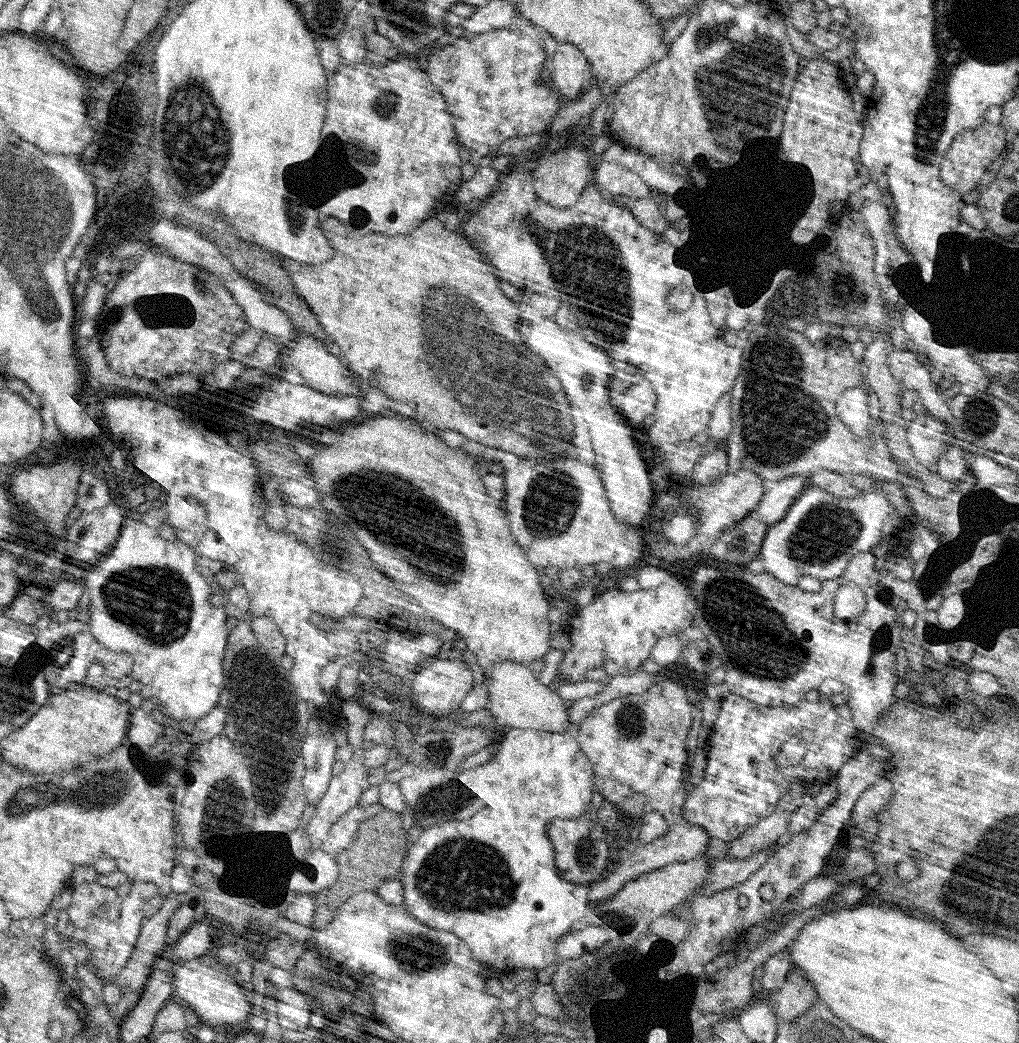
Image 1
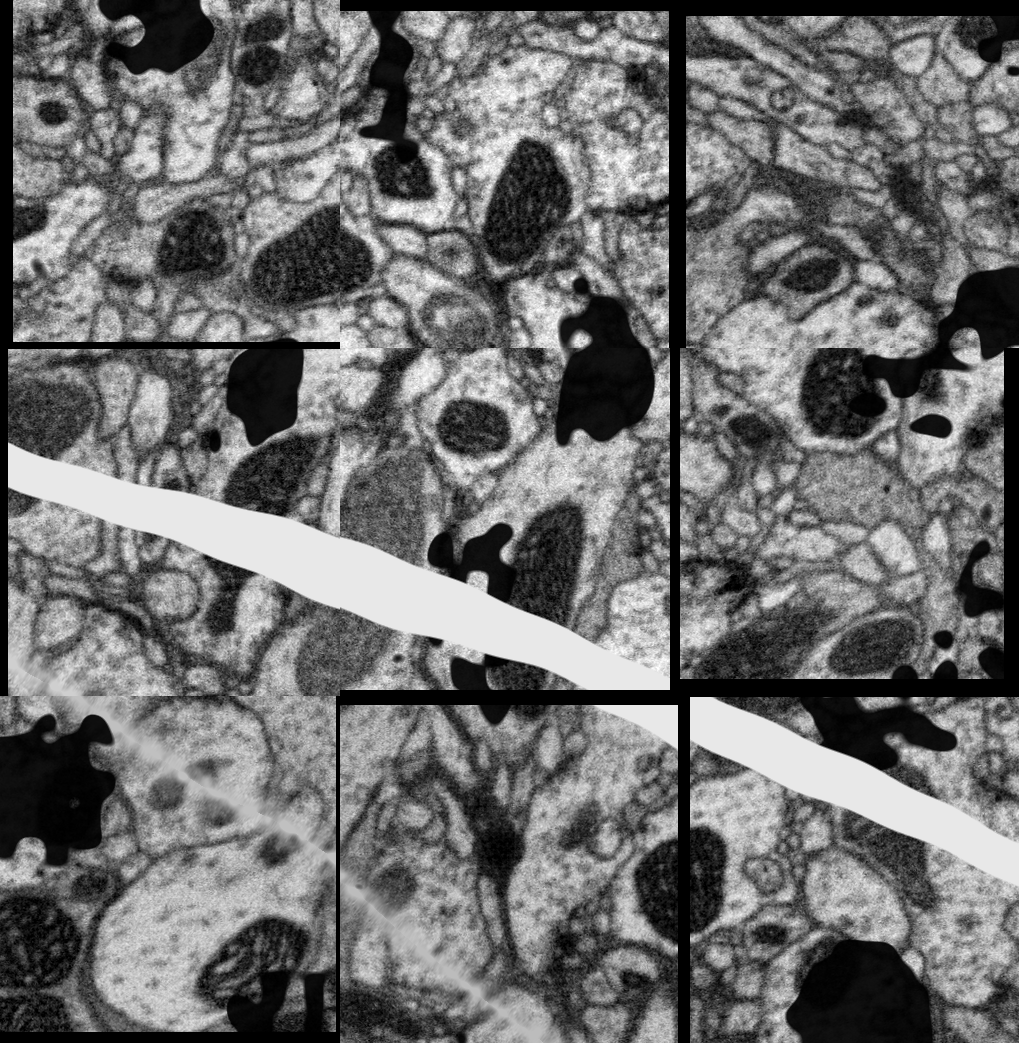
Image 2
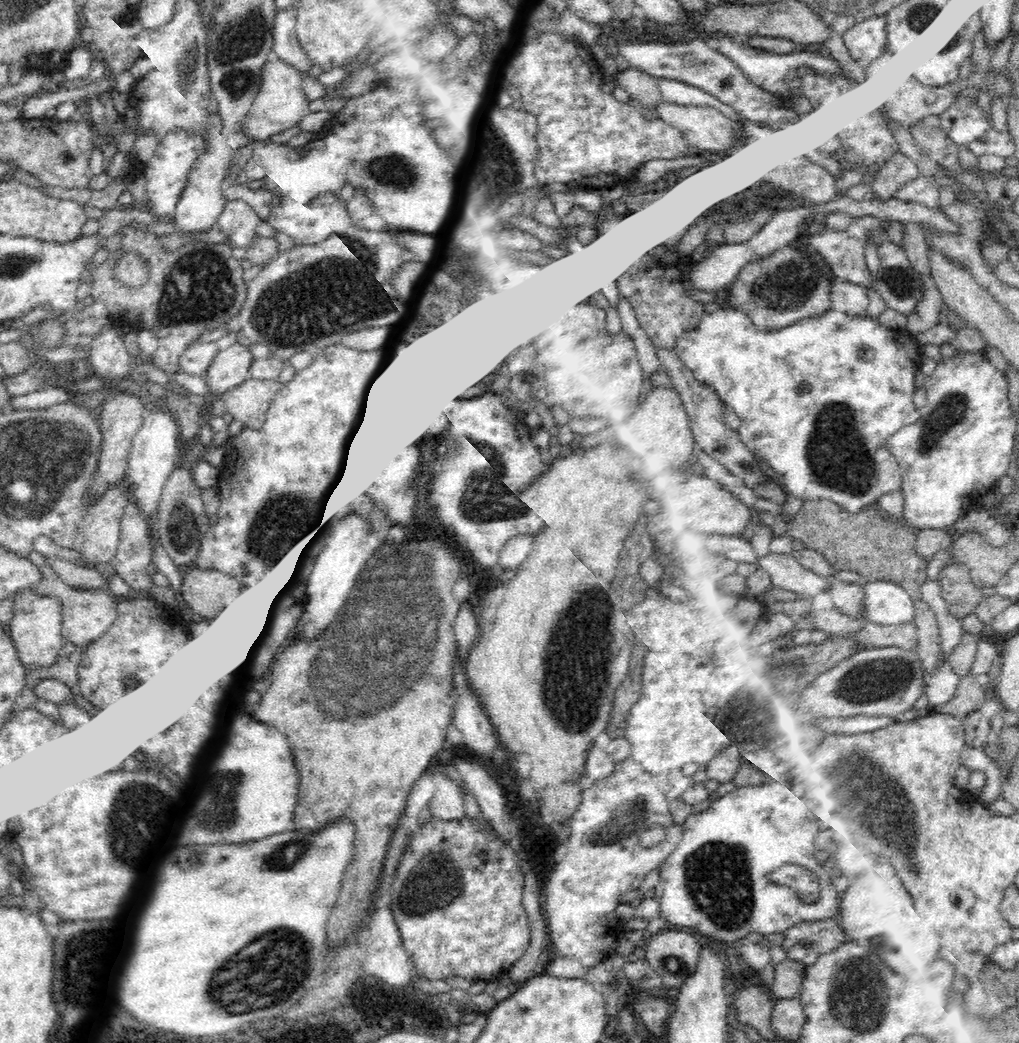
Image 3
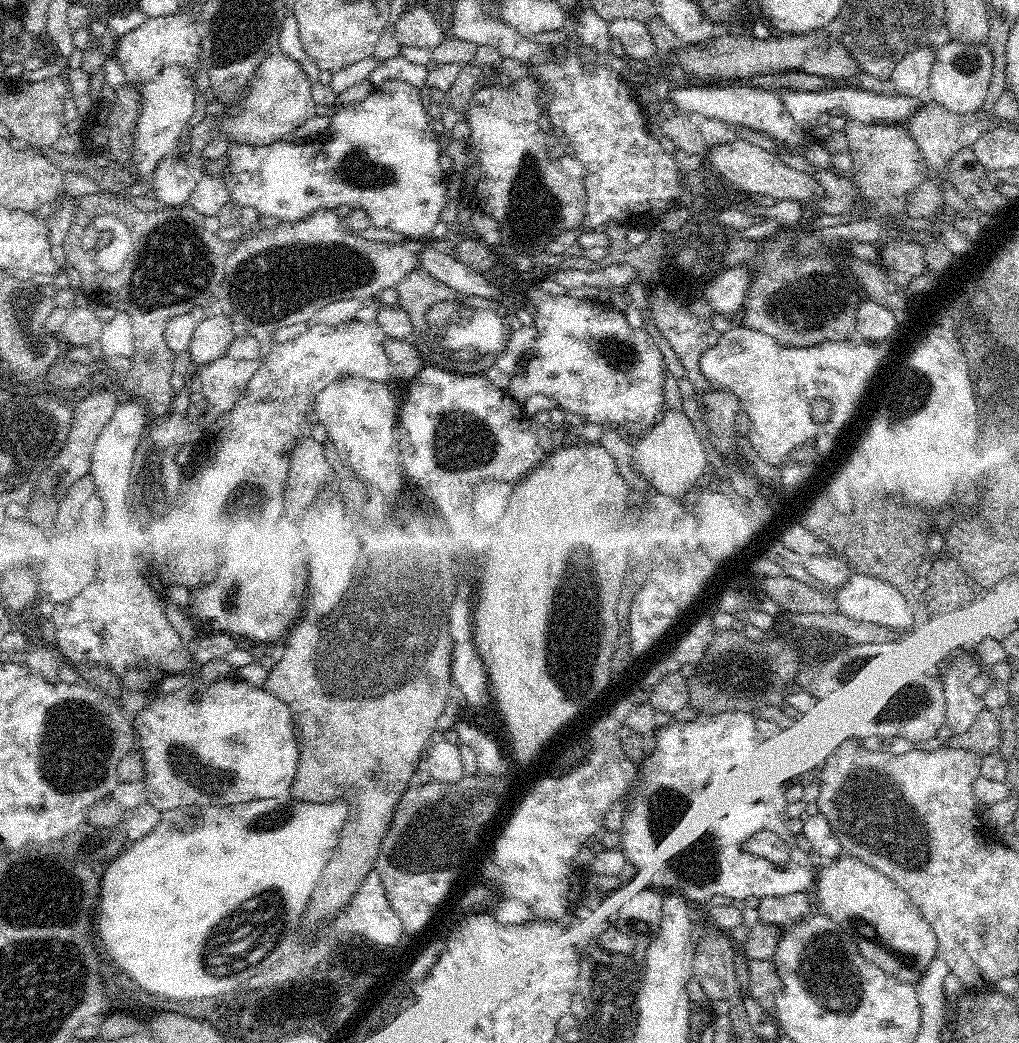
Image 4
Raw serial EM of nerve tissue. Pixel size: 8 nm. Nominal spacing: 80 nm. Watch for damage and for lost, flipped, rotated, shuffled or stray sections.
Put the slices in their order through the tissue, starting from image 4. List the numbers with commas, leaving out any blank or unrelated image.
4, 3, 2, 1

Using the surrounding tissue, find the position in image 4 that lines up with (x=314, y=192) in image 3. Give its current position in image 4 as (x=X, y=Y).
(x=317, y=199)

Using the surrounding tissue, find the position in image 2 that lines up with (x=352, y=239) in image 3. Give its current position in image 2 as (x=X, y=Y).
(x=350, y=239)

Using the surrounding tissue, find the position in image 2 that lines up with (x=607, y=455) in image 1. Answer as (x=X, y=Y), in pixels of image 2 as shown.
(x=412, y=395)

